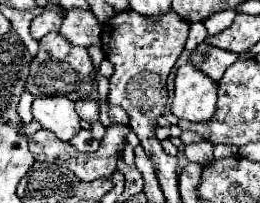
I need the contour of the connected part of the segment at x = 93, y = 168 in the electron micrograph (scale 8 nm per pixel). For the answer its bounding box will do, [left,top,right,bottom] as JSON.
[28,125,130,181]

